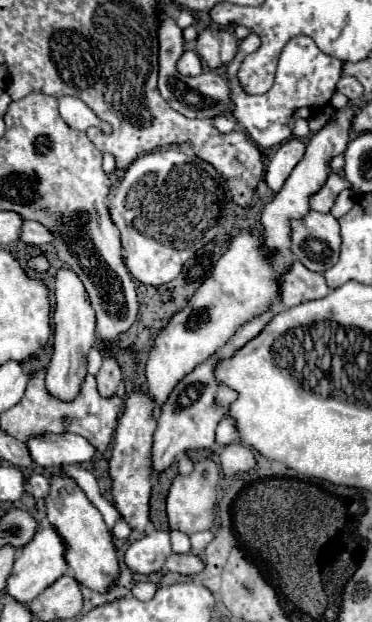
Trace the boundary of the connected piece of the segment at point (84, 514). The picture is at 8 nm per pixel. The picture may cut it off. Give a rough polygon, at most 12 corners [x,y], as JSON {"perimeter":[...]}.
{"perimeter":[[53,474],[45,508],[69,574],[105,592],[119,574],[111,532],[77,482]]}

